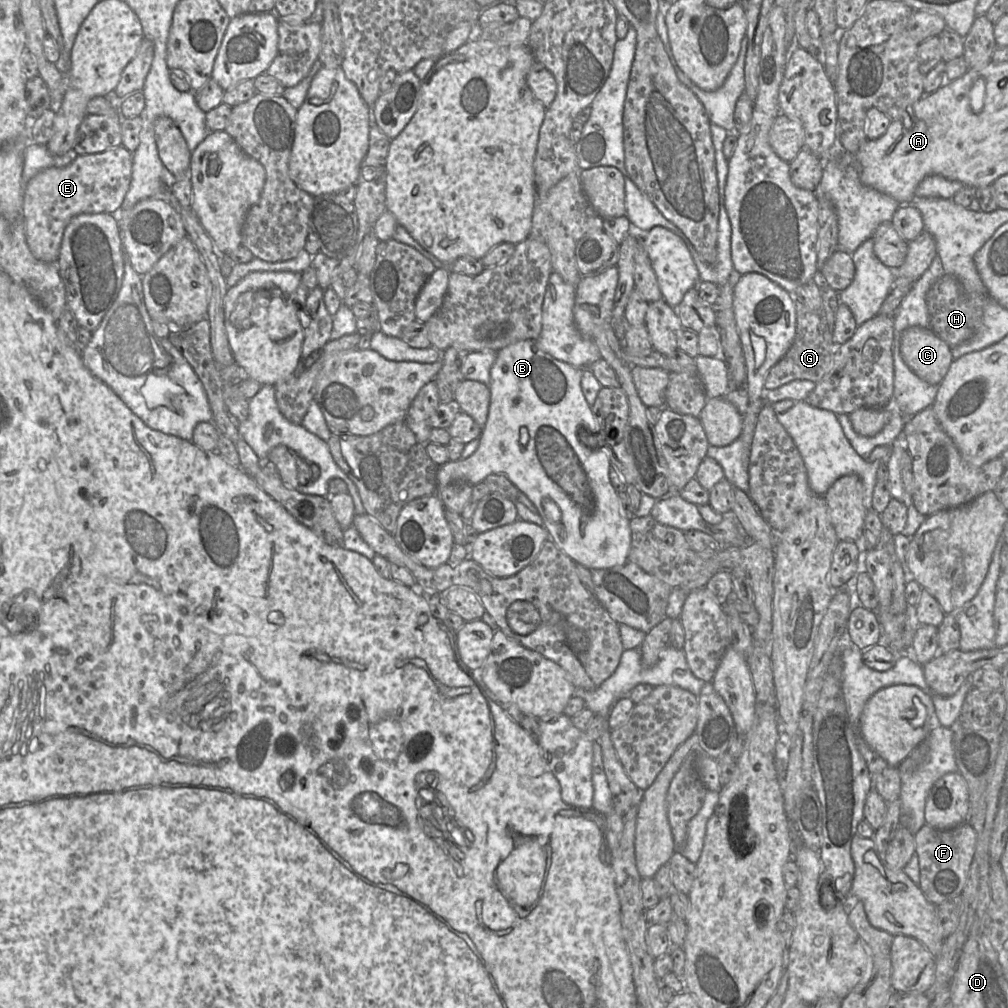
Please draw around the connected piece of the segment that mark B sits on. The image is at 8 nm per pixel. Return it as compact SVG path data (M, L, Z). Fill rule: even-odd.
M520 340L497 351L490 370L489 412L478 438L479 445L467 459L448 461L438 467L437 491L454 482L474 486L490 474L503 474L535 505L549 539L559 550L589 570L607 569L628 561L630 520L624 516L618 494L610 482L609 456L605 450L597 448L599 425L583 395L581 375L582 369L541 351L534 340ZM547 498L558 505L560 521L552 521L546 515L542 501Z

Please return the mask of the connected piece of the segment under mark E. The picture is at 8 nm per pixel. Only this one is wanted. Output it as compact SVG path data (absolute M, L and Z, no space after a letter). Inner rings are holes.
M120 145L99 153L75 156L74 160L65 167L45 168L32 177L24 187L23 218L25 223L27 244L34 257L44 262L57 262L65 228L73 217L83 213L110 213L117 215L121 209L125 195L127 194L130 187L132 179L132 164L133 154L123 145Z

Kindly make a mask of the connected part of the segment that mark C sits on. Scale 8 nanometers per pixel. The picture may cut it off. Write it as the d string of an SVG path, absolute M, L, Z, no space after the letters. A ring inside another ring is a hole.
M911 326L900 338L901 355L923 381L939 386L954 360L951 347L930 328Z

